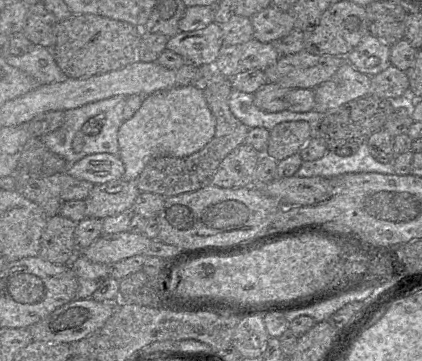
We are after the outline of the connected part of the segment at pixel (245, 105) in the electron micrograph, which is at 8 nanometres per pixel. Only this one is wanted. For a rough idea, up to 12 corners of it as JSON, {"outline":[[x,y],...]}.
{"outline":[[232,90],[231,113],[249,129],[271,131],[284,122],[320,121],[310,111],[267,113],[253,104],[254,95]]}

